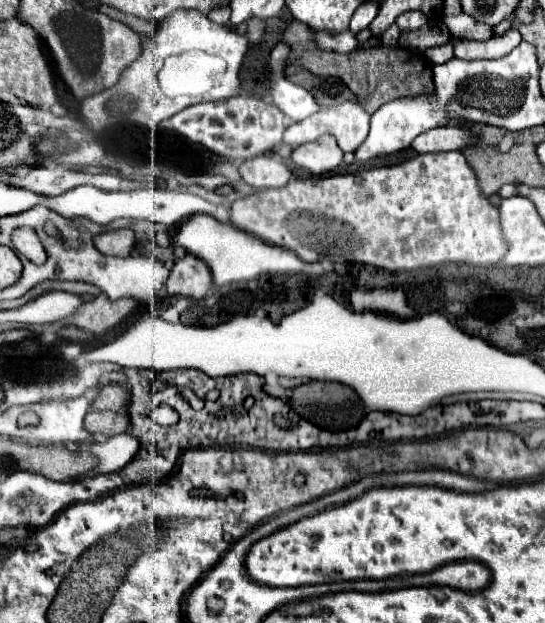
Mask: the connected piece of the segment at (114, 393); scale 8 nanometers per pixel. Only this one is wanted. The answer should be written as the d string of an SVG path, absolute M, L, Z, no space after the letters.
M108 384L108 386L102 386L98 390L98 394L94 396L92 408L94 410L118 412L126 404L128 404L128 390L124 386L120 386L120 384Z

